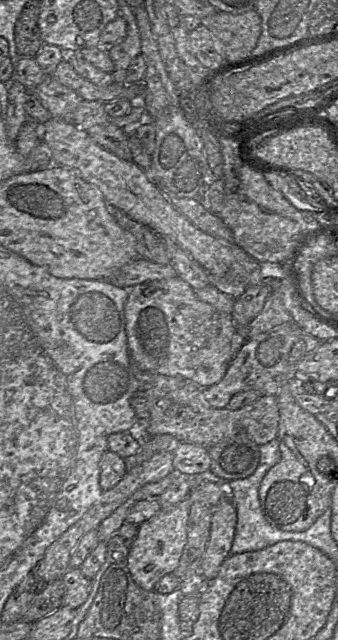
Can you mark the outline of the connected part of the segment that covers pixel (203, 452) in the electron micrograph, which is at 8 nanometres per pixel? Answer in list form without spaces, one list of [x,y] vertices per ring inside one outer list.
[[[184,442],[172,447],[173,467],[184,476],[195,476],[210,470],[211,458],[207,449]]]

